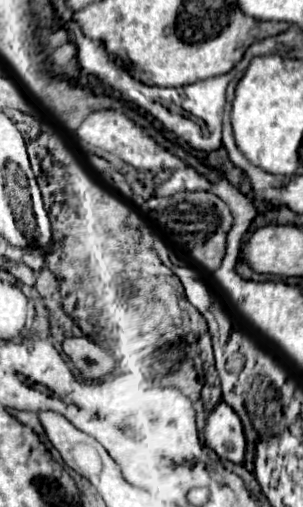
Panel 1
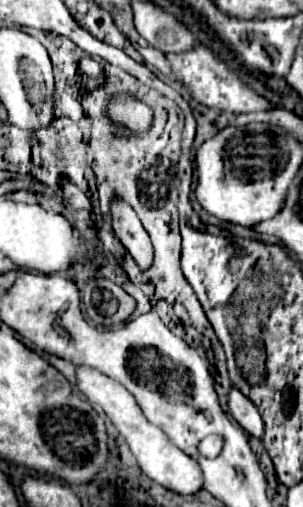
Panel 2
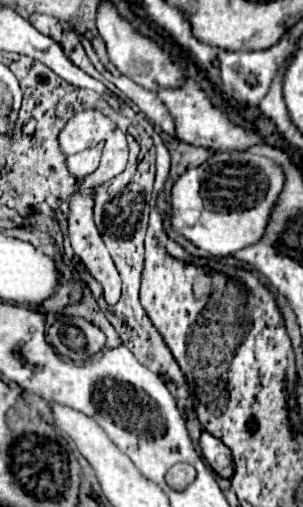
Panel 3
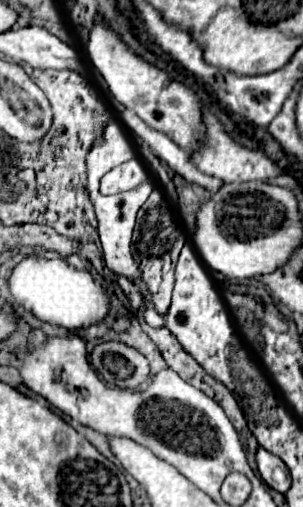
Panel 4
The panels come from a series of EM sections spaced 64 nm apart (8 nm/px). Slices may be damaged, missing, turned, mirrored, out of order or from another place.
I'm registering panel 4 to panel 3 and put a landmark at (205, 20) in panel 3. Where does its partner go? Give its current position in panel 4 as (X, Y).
(210, 47)

